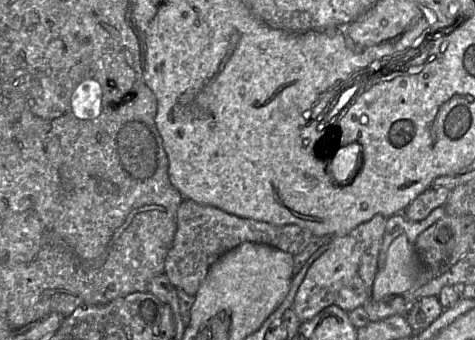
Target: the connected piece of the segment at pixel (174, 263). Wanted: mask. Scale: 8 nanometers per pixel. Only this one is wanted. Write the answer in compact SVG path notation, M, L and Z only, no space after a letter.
M183 199L177 210L177 230L166 259L164 274L171 284L188 295L195 296L209 267L225 252L244 242L269 245L299 254L308 245L312 233L298 225L273 225L267 222L231 215L219 208Z

